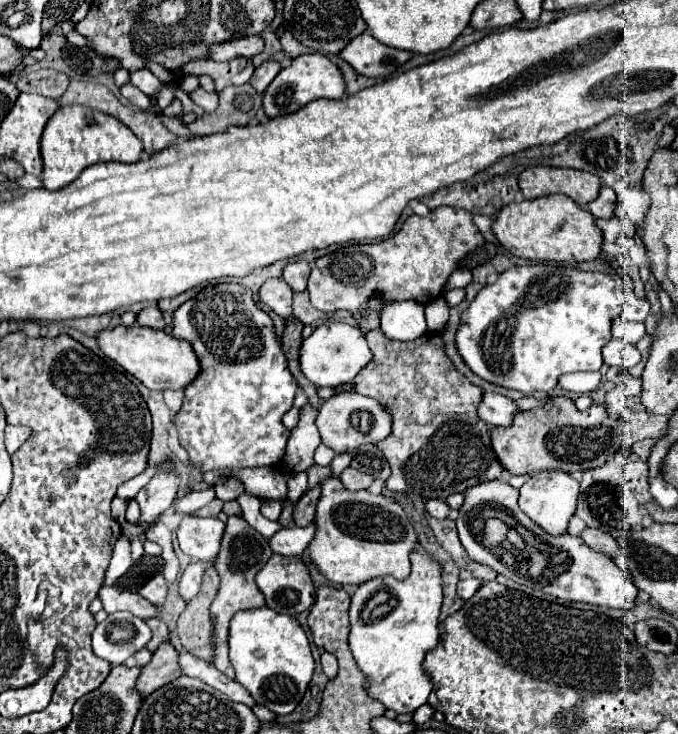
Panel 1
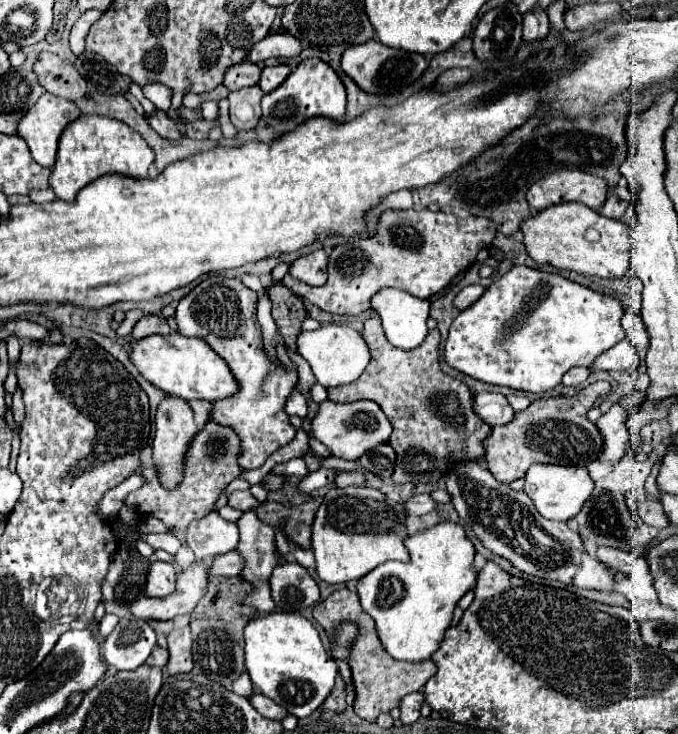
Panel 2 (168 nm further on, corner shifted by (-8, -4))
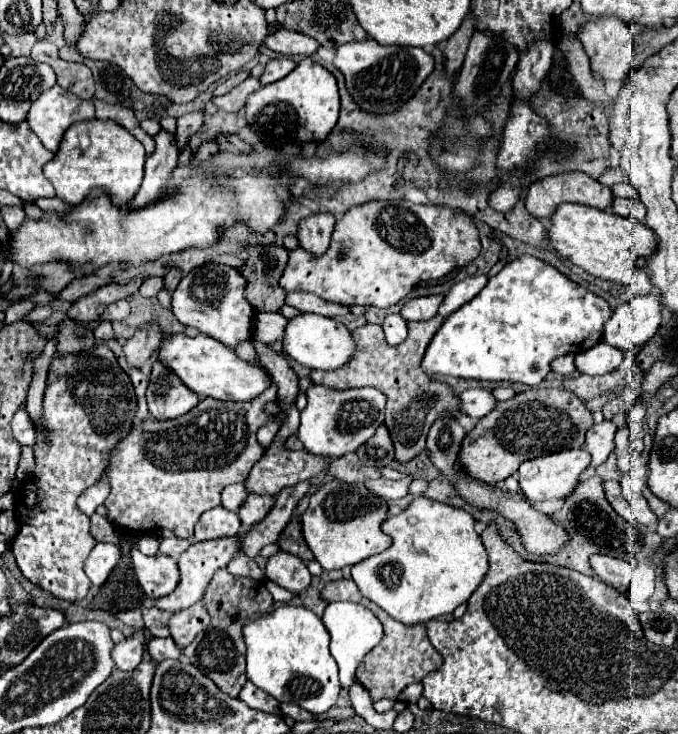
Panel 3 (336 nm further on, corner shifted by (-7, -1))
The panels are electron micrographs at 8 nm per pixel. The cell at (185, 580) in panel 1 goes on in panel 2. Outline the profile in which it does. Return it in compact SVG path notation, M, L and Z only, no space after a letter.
M233 549L231 553L223 553L223 557L215 557L209 569L211 575L225 575L225 577L237 577L241 575L241 571L243 571L243 557L237 549Z

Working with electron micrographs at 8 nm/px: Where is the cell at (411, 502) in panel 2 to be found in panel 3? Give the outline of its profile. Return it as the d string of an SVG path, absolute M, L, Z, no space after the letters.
M378 478L378 480L366 480L364 486L386 498L386 500L400 500L404 496L408 496L408 488L410 488L412 478L402 478L402 480L386 480L386 478Z

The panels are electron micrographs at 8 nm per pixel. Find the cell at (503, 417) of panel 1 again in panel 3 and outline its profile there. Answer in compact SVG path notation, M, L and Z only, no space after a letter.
M486 388L464 390L460 394L460 400L462 400L462 410L468 416L478 418L478 420L488 416L496 408L496 398L492 396L492 390L486 390Z

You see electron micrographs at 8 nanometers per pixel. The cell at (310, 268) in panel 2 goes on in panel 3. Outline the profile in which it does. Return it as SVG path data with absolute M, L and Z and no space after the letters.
M314 214L302 222L298 232L298 242L306 252L312 252L316 258L322 256L330 246L330 236L334 230L334 216L332 214Z

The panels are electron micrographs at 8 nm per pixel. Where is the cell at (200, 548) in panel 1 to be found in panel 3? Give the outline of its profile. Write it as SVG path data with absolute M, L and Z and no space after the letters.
M222 506L208 510L200 516L194 528L194 542L216 540L216 538L232 538L240 534L240 518L236 512L230 512Z

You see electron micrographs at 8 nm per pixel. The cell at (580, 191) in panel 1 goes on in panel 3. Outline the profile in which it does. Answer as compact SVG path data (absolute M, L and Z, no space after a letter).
M574 170L574 172L562 172L556 176L546 176L542 180L536 180L534 184L530 184L526 192L526 210L536 218L550 218L556 206L562 202L576 202L576 204L586 204L592 208L606 210L612 204L612 190L602 186L598 180L594 180L586 172Z

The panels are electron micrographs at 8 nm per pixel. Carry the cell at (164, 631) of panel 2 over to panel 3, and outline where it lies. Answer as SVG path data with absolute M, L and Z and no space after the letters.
M144 608L142 610L142 616L144 616L144 628L156 636L156 638L166 638L170 636L168 634L168 620L170 620L170 612L162 612L158 608Z

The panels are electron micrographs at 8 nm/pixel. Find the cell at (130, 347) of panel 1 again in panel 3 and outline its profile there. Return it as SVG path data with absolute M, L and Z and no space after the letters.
M168 334L168 340L160 344L156 352L158 360L174 372L180 382L194 390L200 398L216 398L216 400L250 400L256 398L260 392L264 392L270 384L270 378L266 372L258 366L250 366L248 362L240 360L234 350L228 346L222 346L222 342L206 336L206 334Z

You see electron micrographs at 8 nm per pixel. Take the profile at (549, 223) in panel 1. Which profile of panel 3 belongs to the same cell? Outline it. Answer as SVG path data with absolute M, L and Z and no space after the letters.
M560 204L550 218L546 240L552 244L554 252L558 252L560 258L572 262L574 266L580 266L584 272L622 284L632 284L636 280L634 272L638 262L648 258L656 250L654 232L644 224L584 204Z

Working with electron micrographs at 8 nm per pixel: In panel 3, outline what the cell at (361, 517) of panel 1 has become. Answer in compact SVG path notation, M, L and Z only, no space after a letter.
M332 480L310 496L310 506L302 514L302 532L320 566L324 570L340 570L344 566L354 566L392 546L392 538L382 532L382 522L386 518L388 504L380 496L366 490L364 484Z

